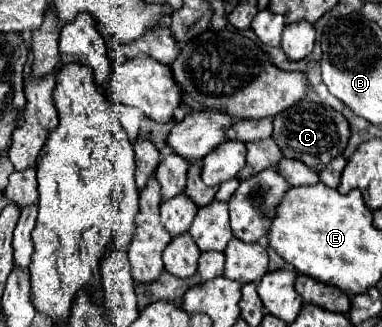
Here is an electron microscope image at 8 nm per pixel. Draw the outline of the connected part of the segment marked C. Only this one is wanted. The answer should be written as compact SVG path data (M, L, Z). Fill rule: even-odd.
M301 100L295 106L291 106L289 110L273 116L273 140L279 144L285 158L301 160L311 170L317 170L317 172L323 170L321 182L327 184L329 188L339 186L341 172L347 164L347 160L339 154L343 154L347 140L349 140L349 124L341 112L337 112L333 108L325 108L321 104L315 104L311 100Z

